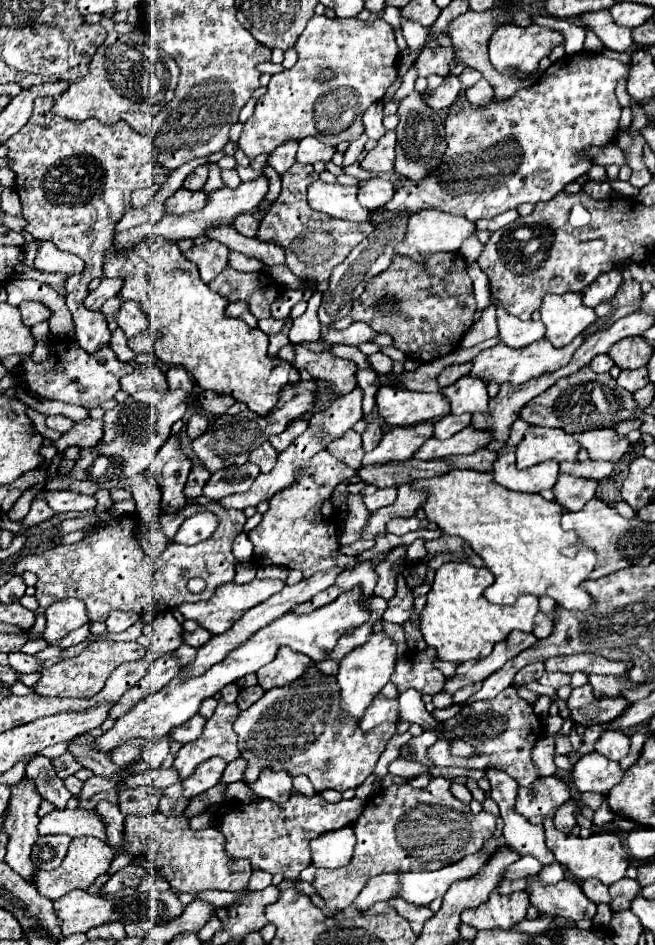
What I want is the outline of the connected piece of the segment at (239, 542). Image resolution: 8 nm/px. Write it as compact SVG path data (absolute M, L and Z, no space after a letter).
M245 532L235 538L235 542L233 542L233 554L235 554L237 562L249 562L251 560L253 544L251 544L251 540L249 540L249 536Z

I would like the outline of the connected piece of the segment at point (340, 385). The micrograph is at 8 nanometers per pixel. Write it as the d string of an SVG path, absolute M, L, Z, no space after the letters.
M297 346L293 366L297 370L307 368L307 372L315 380L329 382L335 396L345 396L357 386L357 380L355 380L357 366L355 366L355 362L337 358L337 356L329 354L329 352L315 354L315 352L311 352L311 350L303 348L303 346Z

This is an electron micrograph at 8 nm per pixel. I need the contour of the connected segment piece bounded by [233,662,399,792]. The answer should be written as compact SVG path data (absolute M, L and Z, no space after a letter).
M313 662L309 664L309 672L305 672L301 680L295 680L293 684L281 688L267 690L253 706L243 710L233 724L233 730L239 736L241 758L247 762L243 780L251 784L253 780L257 780L261 770L273 768L273 770L287 770L289 776L293 778L305 774L317 792L323 792L327 788L345 792L349 788L357 788L359 784L363 784L365 778L375 770L375 764L381 752L385 750L387 740L397 732L399 720L395 724L379 724L377 728L373 728L373 732L361 732L355 720L341 722L339 702L341 702L341 690L337 688L337 678L319 672Z

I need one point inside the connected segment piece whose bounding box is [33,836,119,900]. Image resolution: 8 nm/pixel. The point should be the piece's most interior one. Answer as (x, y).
(87, 858)

